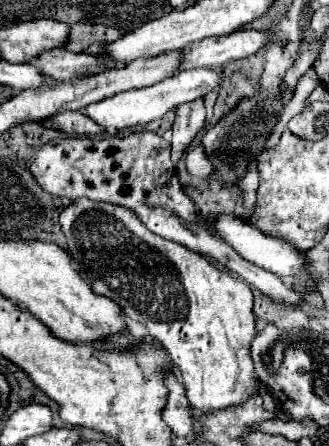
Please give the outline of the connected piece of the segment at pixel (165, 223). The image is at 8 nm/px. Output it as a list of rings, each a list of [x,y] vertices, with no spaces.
[[[137,130],[125,136],[107,136],[107,138],[97,138],[97,136],[57,138],[41,146],[31,146],[31,158],[25,162],[25,168],[35,176],[39,186],[51,196],[61,196],[69,200],[89,198],[89,200],[131,208],[139,216],[139,220],[157,236],[215,258],[219,264],[235,272],[243,282],[261,290],[275,302],[293,308],[301,306],[301,296],[293,288],[283,284],[271,272],[261,270],[259,266],[253,266],[251,262],[243,260],[241,256],[237,256],[237,252],[233,252],[229,244],[217,238],[213,240],[203,228],[195,224],[195,220],[199,220],[201,214],[199,210],[195,210],[191,198],[185,196],[177,180],[175,166],[171,162],[171,144],[159,134]]]

